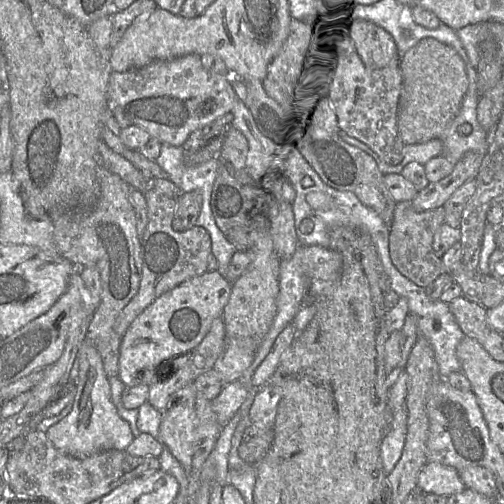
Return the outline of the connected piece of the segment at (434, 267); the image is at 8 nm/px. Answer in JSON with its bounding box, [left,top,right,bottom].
[389,201,444,289]

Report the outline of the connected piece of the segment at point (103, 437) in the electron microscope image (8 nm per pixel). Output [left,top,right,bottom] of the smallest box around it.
[46,340,135,459]

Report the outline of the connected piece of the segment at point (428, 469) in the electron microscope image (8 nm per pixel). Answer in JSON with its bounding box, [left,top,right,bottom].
[417,462,465,497]

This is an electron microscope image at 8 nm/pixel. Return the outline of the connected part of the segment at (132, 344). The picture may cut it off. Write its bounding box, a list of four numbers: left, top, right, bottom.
[119,271,231,387]

